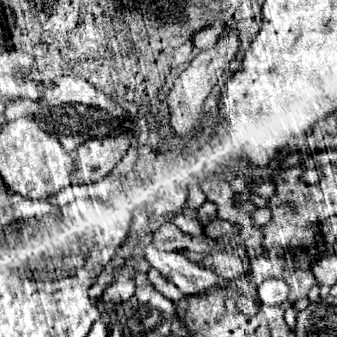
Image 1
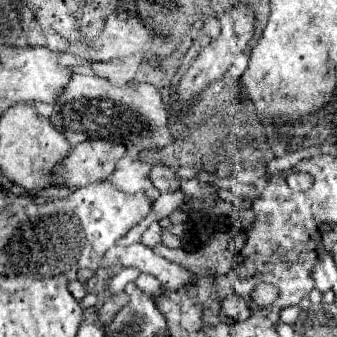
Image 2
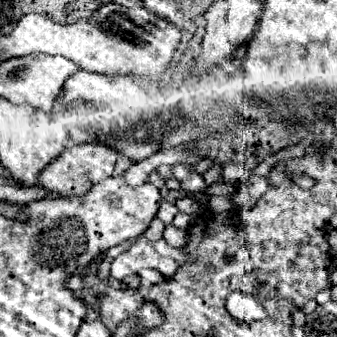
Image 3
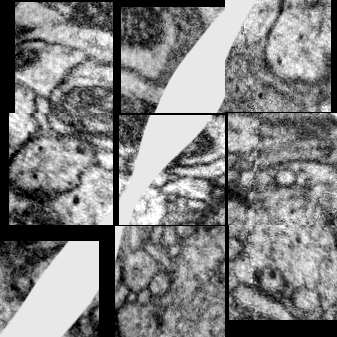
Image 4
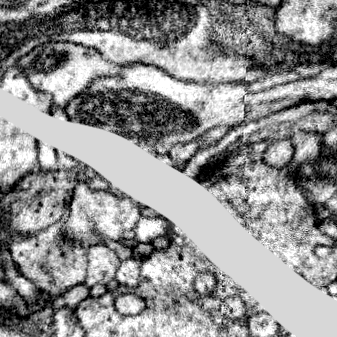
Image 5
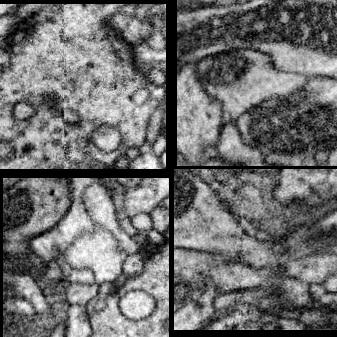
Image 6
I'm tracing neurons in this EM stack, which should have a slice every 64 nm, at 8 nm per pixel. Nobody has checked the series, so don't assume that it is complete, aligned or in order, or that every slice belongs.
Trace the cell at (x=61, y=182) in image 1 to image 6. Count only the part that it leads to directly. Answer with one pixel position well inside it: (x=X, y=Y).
(x=194, y=121)

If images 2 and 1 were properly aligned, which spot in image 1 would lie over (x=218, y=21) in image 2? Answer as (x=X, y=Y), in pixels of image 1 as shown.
(x=210, y=25)

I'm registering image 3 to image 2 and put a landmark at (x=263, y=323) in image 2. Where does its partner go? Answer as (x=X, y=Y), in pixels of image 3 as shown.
(x=270, y=322)

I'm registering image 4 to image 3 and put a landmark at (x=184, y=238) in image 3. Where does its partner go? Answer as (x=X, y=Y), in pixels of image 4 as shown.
(x=188, y=246)

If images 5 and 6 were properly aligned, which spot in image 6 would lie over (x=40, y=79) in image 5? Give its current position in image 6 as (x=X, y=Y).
(x=209, y=87)

